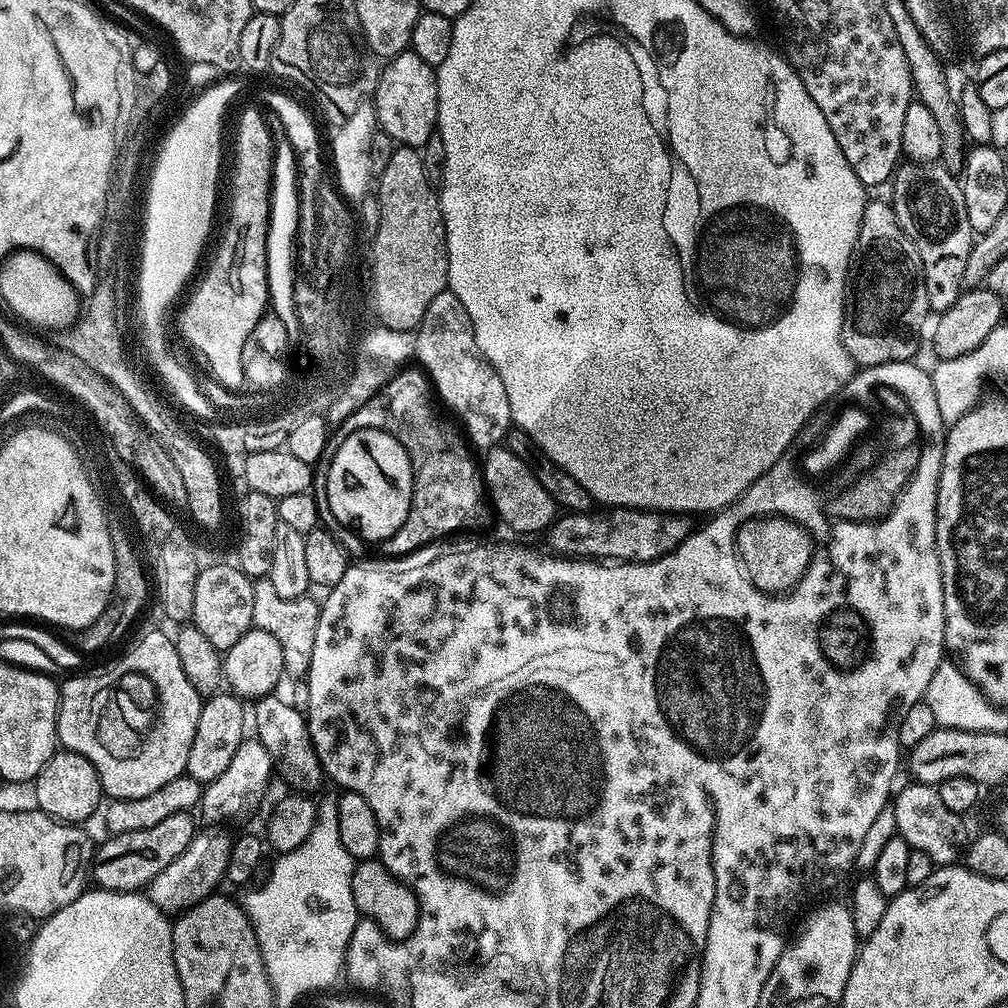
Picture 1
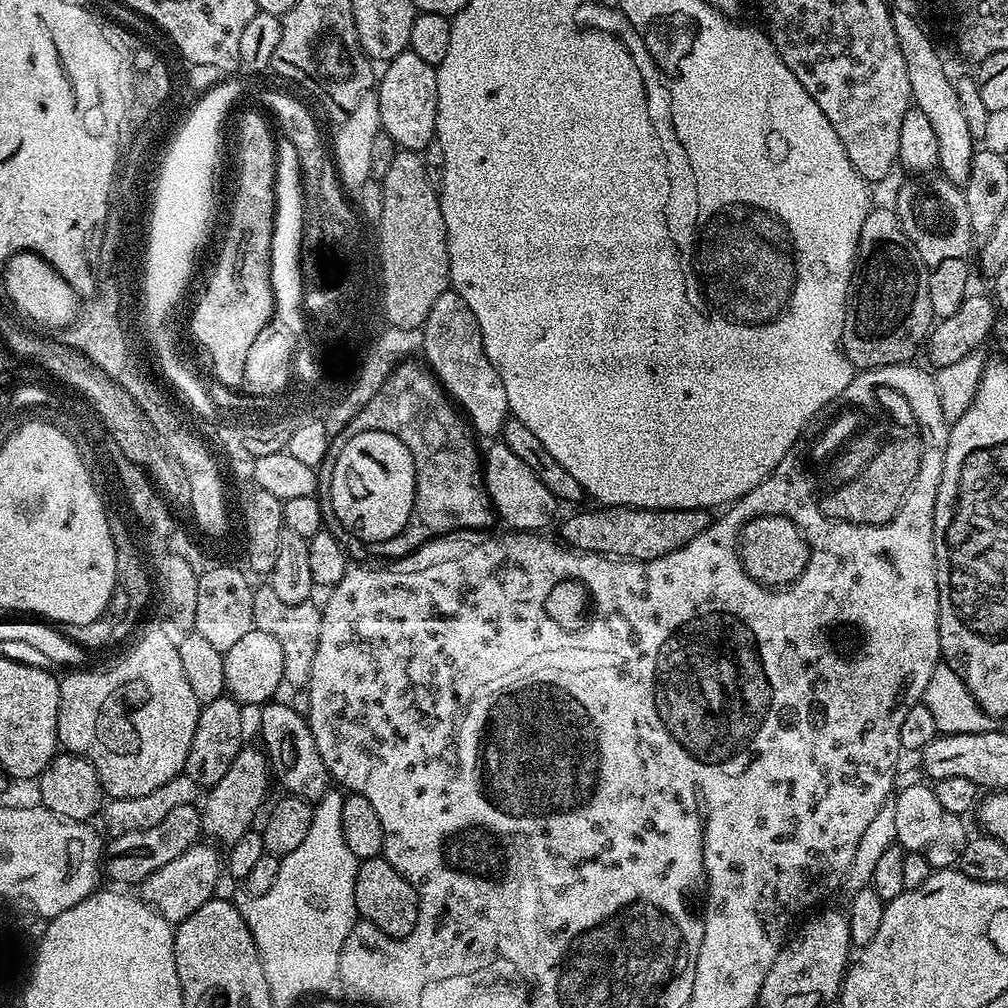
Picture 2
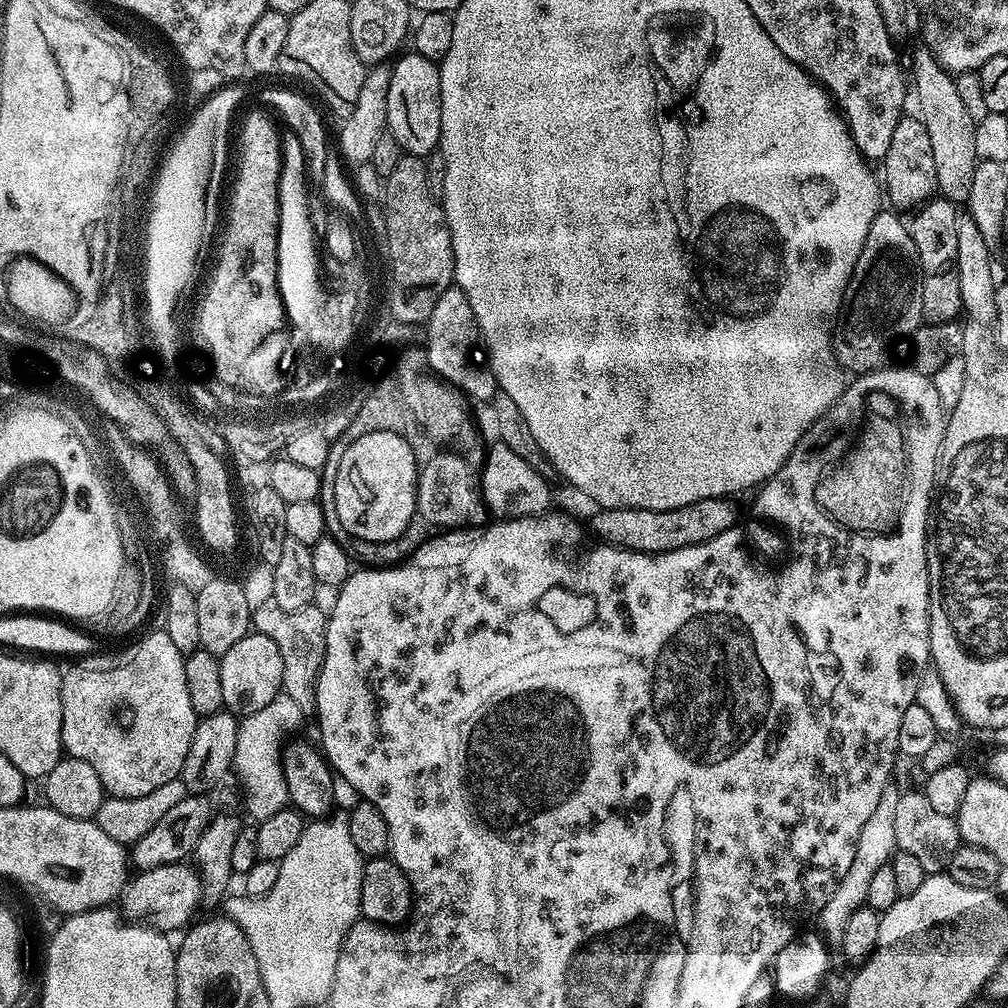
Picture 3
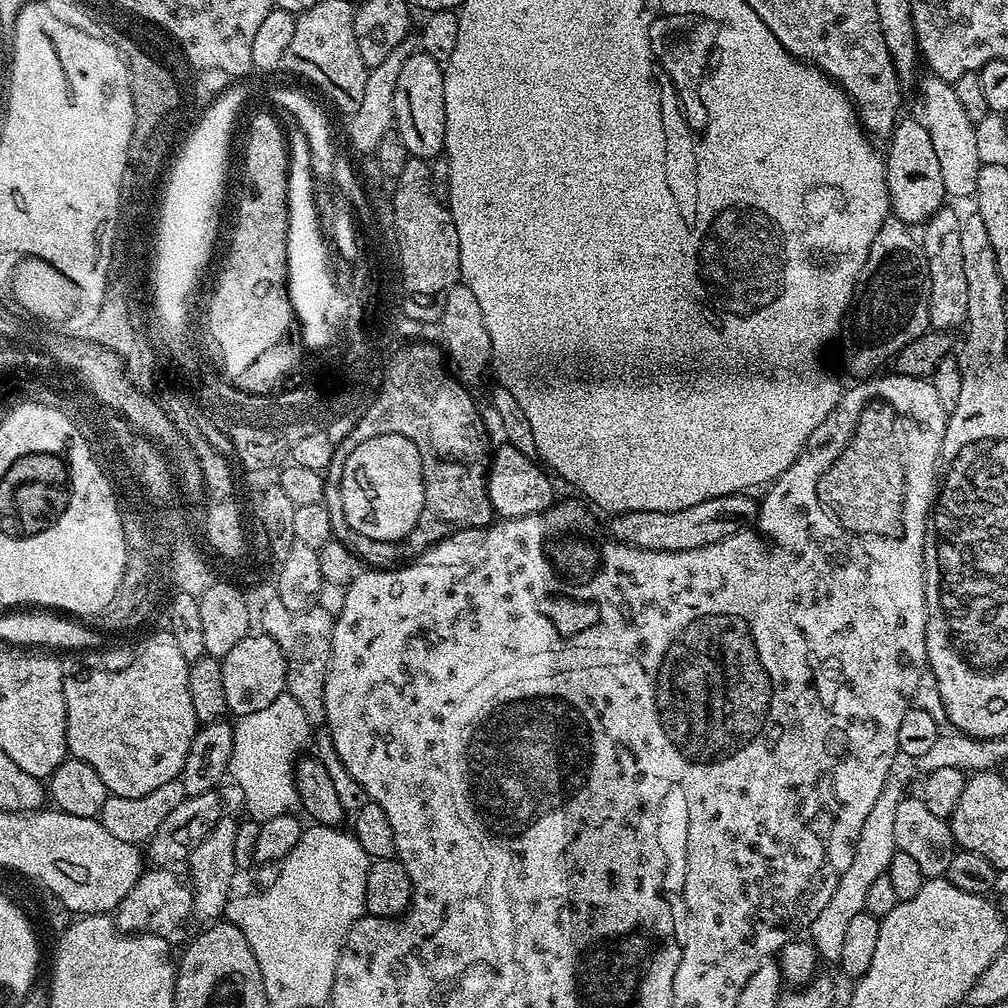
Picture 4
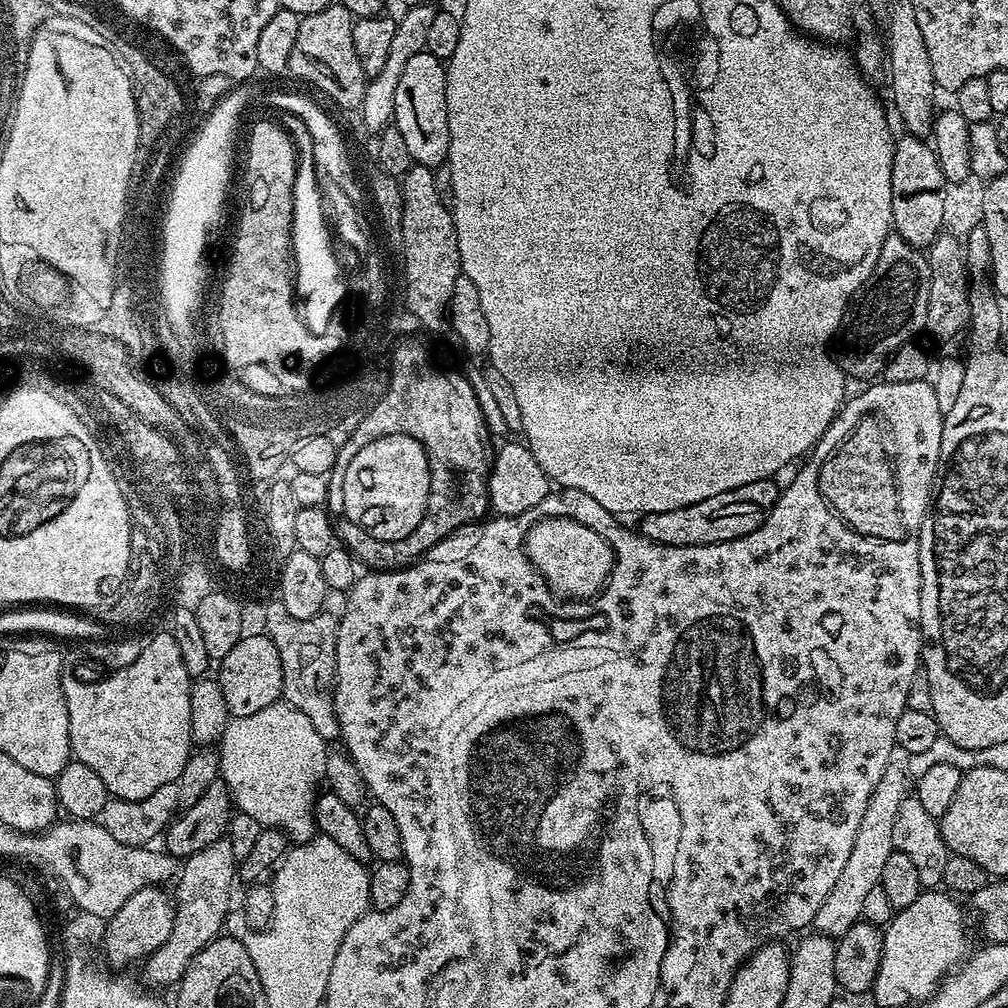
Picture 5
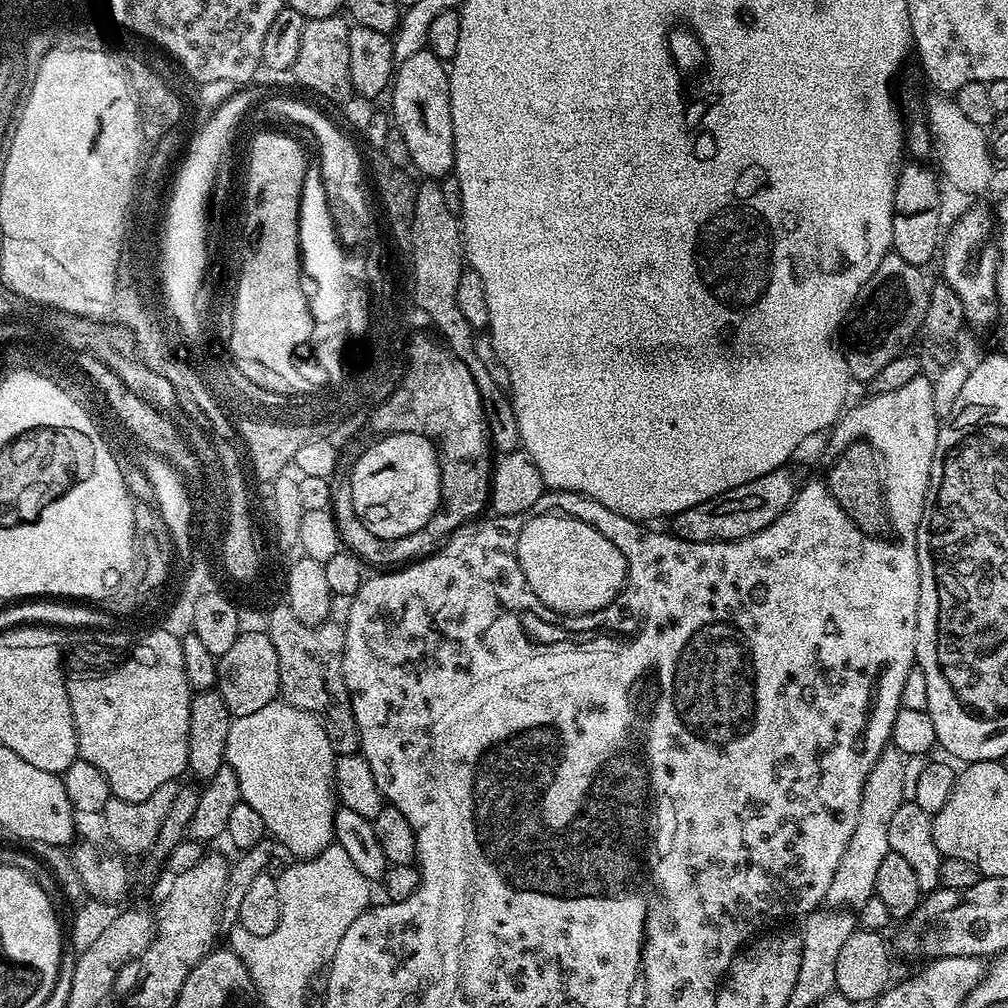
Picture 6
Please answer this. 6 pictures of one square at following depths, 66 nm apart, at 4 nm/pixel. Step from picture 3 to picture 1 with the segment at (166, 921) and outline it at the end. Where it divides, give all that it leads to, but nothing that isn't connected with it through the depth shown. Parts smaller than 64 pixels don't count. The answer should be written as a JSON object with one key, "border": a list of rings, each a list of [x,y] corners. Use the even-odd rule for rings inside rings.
{"border":[[[208,826],[205,832],[204,829],[197,831],[190,846],[186,846],[186,850],[182,850],[182,854],[178,854],[178,858],[174,858],[174,862],[170,862],[170,866],[166,866],[166,870],[162,870],[162,874],[158,874],[158,878],[148,885],[146,895],[161,912],[179,914],[186,908],[193,908],[219,889],[216,887],[226,877],[226,862],[230,862],[233,841],[233,837],[227,836],[220,828],[223,827]]]}

